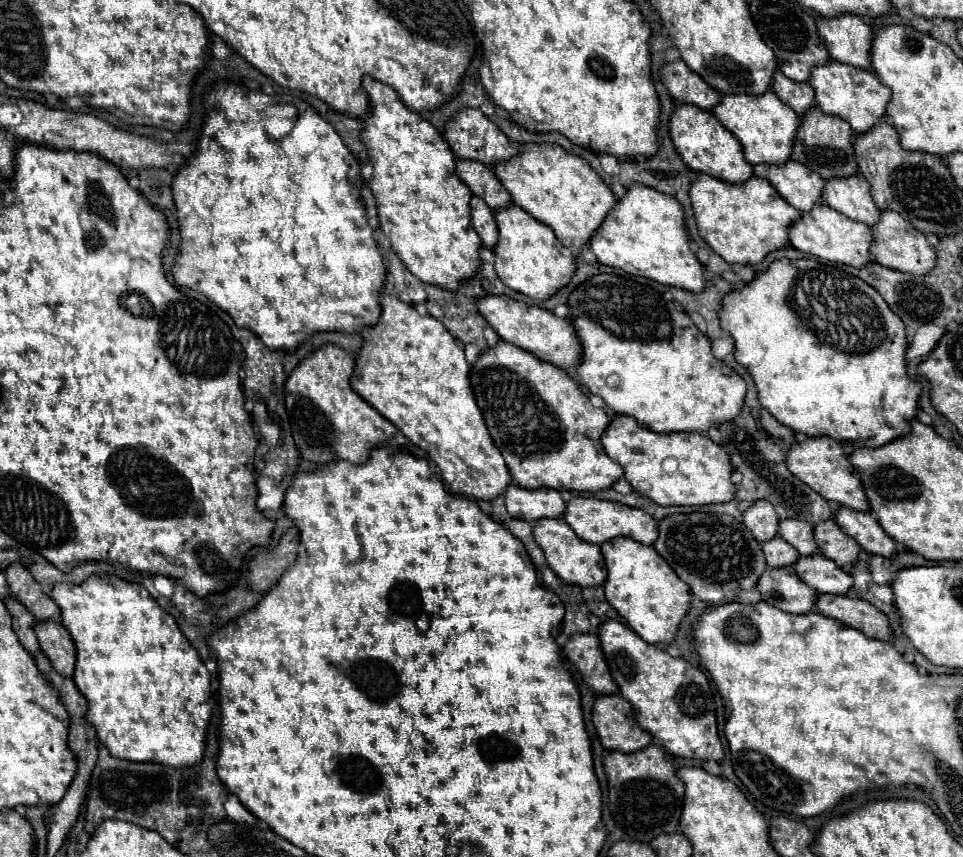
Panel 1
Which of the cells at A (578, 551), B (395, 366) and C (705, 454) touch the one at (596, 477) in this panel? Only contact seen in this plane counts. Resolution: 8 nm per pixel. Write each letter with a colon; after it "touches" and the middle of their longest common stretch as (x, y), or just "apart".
A: apart
B: touches (487, 426)
C: touches (607, 453)

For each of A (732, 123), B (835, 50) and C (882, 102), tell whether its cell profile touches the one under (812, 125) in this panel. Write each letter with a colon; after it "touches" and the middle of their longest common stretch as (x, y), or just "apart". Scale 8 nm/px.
A: touches (795, 138)
B: apart
C: touches (838, 116)

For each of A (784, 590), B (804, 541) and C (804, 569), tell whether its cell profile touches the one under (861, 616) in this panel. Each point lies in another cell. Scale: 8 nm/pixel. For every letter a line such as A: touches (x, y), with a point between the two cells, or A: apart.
A: touches (815, 602)
B: apart
C: touches (832, 594)

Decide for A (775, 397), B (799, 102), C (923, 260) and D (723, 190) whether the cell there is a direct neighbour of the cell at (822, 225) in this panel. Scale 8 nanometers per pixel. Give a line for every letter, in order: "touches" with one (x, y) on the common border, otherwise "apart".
A: touches (826, 261)
B: apart
C: touches (870, 245)
D: touches (789, 229)

